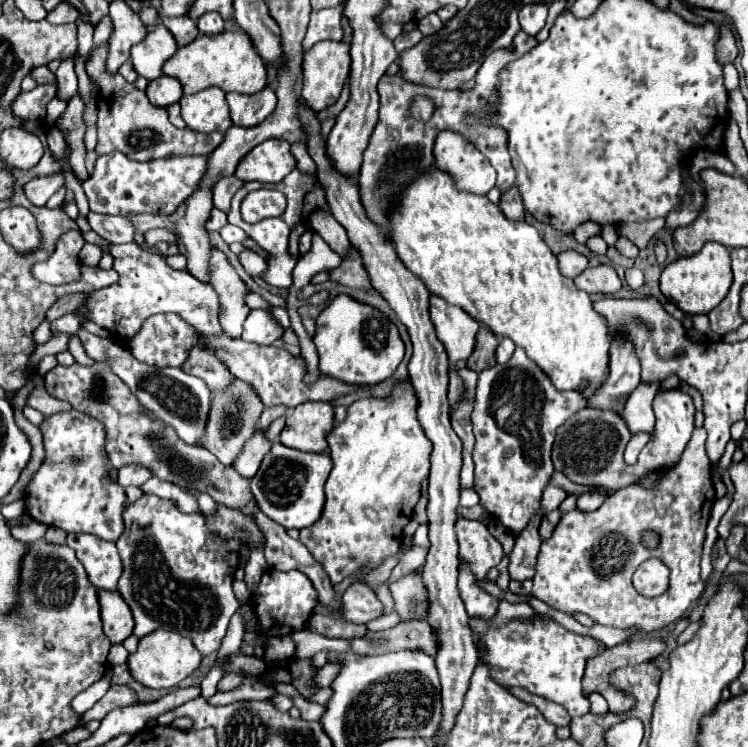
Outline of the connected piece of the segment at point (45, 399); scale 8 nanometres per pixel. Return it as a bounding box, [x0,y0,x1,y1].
[28,381,72,415]

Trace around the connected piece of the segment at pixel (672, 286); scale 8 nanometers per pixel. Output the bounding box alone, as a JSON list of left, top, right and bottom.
[660,243,732,315]

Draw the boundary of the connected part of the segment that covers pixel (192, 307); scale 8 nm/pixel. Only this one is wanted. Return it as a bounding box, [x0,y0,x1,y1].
[86,243,222,343]

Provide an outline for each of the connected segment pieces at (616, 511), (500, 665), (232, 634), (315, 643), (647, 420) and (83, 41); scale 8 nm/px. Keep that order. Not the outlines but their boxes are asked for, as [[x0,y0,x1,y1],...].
[[532,427,716,637],[478,617,602,717],[218,603,244,659],[290,629,348,659],[622,385,658,433],[76,17,94,61]]

